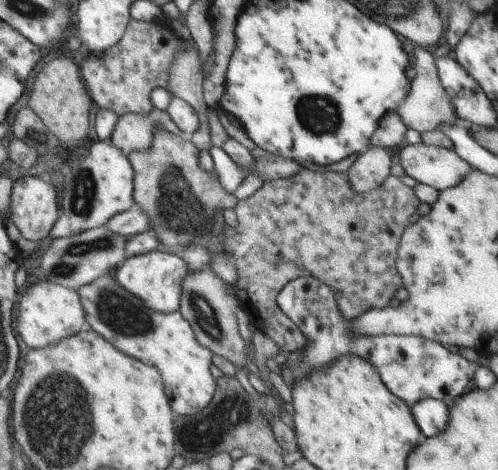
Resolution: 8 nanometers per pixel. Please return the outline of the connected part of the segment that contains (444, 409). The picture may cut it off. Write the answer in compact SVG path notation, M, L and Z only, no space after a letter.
M426 398L411 407L417 426L426 437L440 434L448 422L448 405L443 401Z

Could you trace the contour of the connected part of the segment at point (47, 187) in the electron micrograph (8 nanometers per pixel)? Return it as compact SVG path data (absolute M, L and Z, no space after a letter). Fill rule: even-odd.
M24 176L14 182L10 222L30 242L47 238L58 221L57 193L48 176Z

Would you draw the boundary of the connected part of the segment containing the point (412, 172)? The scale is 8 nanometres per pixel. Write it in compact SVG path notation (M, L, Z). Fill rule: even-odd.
M423 143L405 144L400 149L399 157L408 176L438 191L457 186L470 170L474 170L453 149Z

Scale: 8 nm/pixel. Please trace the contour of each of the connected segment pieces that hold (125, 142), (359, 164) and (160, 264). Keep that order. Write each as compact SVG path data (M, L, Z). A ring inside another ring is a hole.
M154 107L153 111L147 114L126 114L116 122L114 130L112 130L112 135L110 136L111 144L128 157L130 152L142 152L142 150L150 148L152 140L154 140L154 134L160 128L164 128L164 130L168 130L168 132L172 132L173 134L180 133L167 112L158 110L158 108Z
M370 146L353 162L346 172L350 188L358 194L376 190L388 179L392 170L392 155L384 148Z
M160 248L140 256L129 257L117 271L113 272L113 275L118 286L124 288L131 296L156 311L170 313L180 309L182 282L188 270L189 267L183 258L178 258L176 254Z

